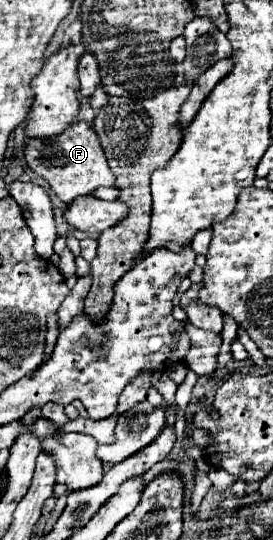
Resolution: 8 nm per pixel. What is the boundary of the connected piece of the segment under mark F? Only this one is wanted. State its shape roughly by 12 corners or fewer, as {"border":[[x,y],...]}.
{"border":[[84,121],[32,139],[28,167],[68,205],[114,187],[94,129]]}

